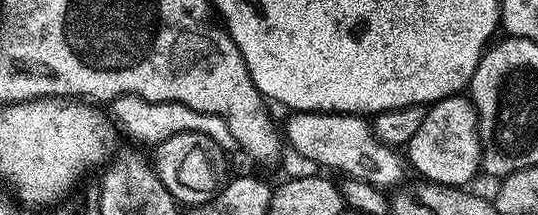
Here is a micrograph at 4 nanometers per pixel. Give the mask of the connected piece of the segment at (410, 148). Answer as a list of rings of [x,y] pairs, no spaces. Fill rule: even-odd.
[[[456,95],[436,101],[427,109],[417,135],[405,147],[405,157],[420,173],[436,185],[467,187],[475,176],[480,176],[483,163],[483,144],[479,141],[479,116],[470,96]]]

